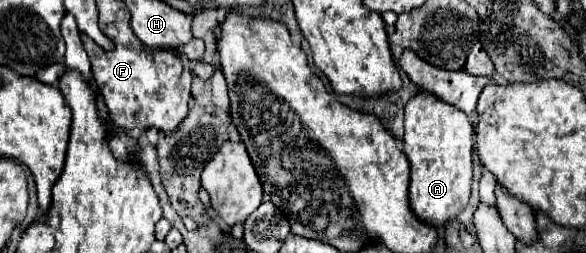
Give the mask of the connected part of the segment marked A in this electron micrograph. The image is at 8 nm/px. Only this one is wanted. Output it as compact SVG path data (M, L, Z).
M419 92L407 102L403 152L411 162L409 206L421 222L443 228L465 210L473 178L473 134L467 114L435 100L429 92Z

